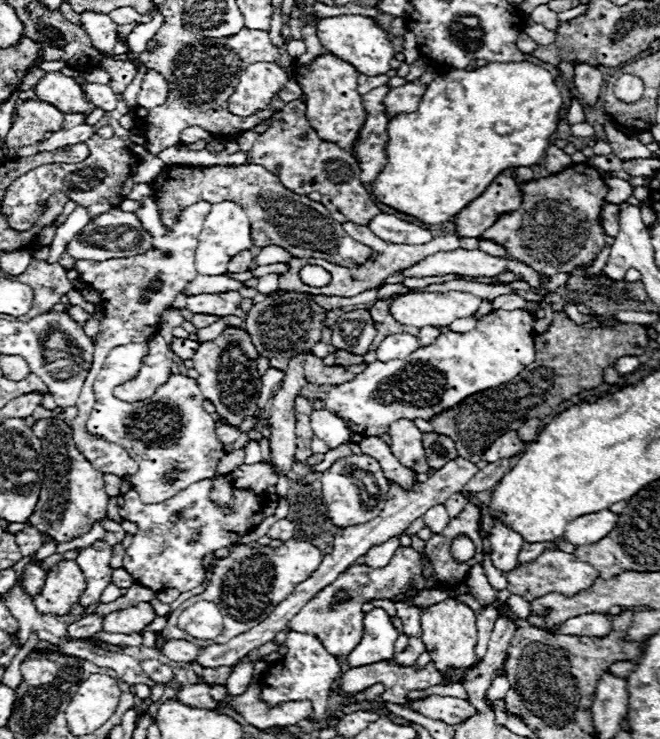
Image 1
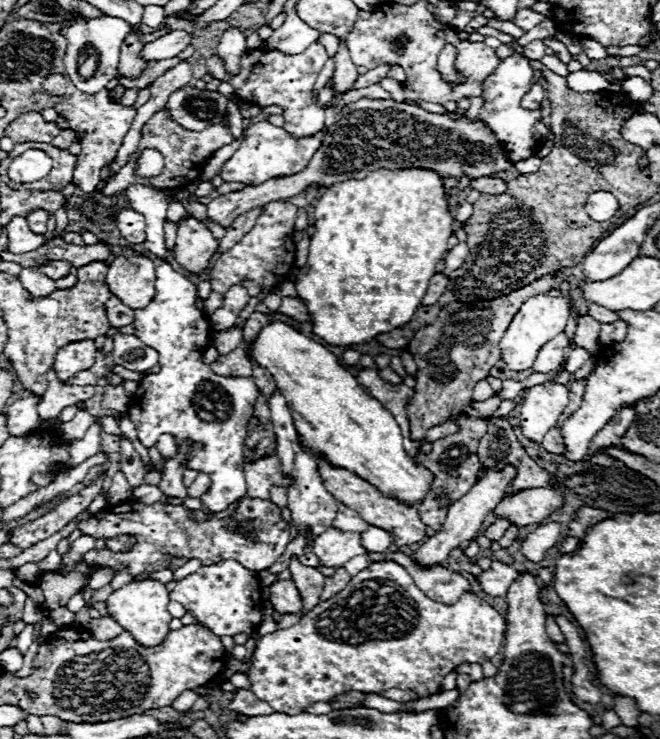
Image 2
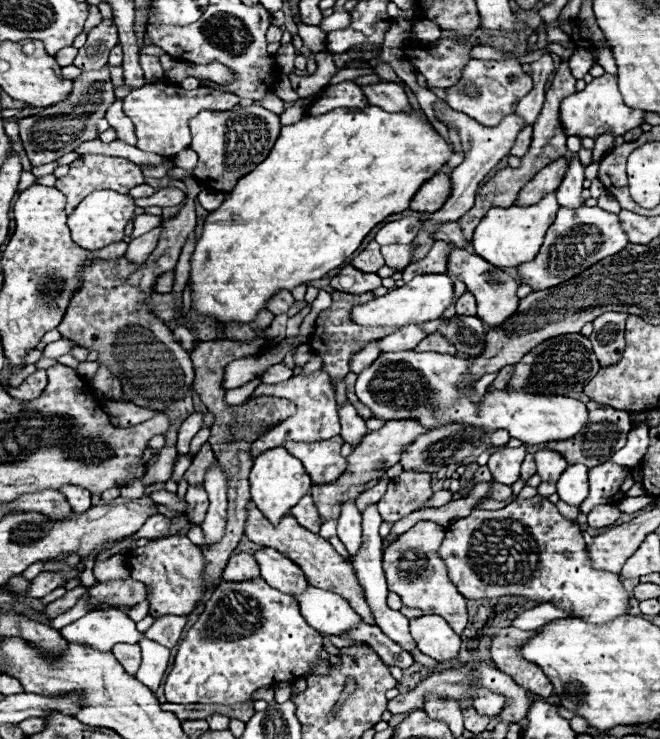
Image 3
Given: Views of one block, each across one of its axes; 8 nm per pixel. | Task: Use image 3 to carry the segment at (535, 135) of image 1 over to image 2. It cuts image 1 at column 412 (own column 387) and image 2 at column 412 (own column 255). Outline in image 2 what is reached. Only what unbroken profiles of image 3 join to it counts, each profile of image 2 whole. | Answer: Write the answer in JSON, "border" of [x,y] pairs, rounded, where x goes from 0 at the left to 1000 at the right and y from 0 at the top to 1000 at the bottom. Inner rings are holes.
{"border":[[[612,227],[612,230],[570,230],[561,233],[548,244],[524,244],[518,249],[506,249],[494,257],[494,263],[479,273],[476,279],[476,319],[470,325],[470,341],[464,357],[452,365],[452,379],[445,382],[452,403],[461,406],[467,422],[470,422],[470,436],[473,436],[473,449],[488,457],[500,468],[542,468],[564,463],[573,452],[585,452],[618,433],[627,430],[627,422],[639,411],[639,401],[645,398],[648,382],[661,368],[661,357],[679,344],[679,322],[688,314],[688,295],[685,287],[679,287],[679,273],[673,271],[673,249],[670,241],[661,233],[639,230],[639,227]]]}

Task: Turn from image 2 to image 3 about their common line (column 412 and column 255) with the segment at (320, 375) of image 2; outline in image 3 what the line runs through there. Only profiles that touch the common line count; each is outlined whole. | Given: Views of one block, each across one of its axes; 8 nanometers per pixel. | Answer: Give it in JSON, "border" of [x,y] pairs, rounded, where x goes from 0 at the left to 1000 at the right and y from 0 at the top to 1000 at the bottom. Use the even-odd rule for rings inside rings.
{"border":[[[409,606],[397,612],[394,617],[385,620],[385,631],[379,639],[379,666],[382,666],[382,679],[400,693],[400,698],[412,706],[421,709],[427,698],[439,696],[439,687],[458,677],[455,671],[470,668],[470,644],[458,633],[458,625],[433,612],[433,606]]]}

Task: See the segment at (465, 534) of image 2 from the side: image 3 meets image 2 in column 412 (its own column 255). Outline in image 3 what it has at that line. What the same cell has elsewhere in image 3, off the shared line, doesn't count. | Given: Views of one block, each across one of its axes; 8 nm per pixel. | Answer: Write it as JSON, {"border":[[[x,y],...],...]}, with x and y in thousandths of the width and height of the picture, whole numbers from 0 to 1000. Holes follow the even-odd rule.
{"border":[[[397,742],[385,750],[385,755],[394,766],[397,782],[412,796],[418,796],[430,804],[448,804],[467,793],[461,774],[442,758],[436,758],[430,750],[424,750],[421,744]]]}

